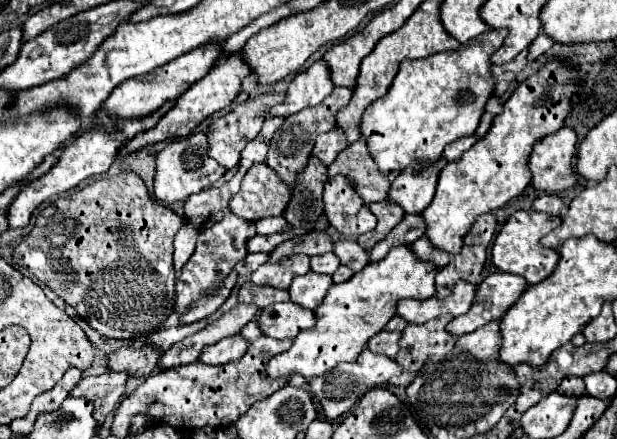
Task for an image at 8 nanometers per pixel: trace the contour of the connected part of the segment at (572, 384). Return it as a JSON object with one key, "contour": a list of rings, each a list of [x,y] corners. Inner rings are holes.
{"contour":[[[566,376],[562,380],[562,384],[558,386],[558,392],[562,394],[582,394],[584,392],[584,380],[578,378],[578,376]]]}

